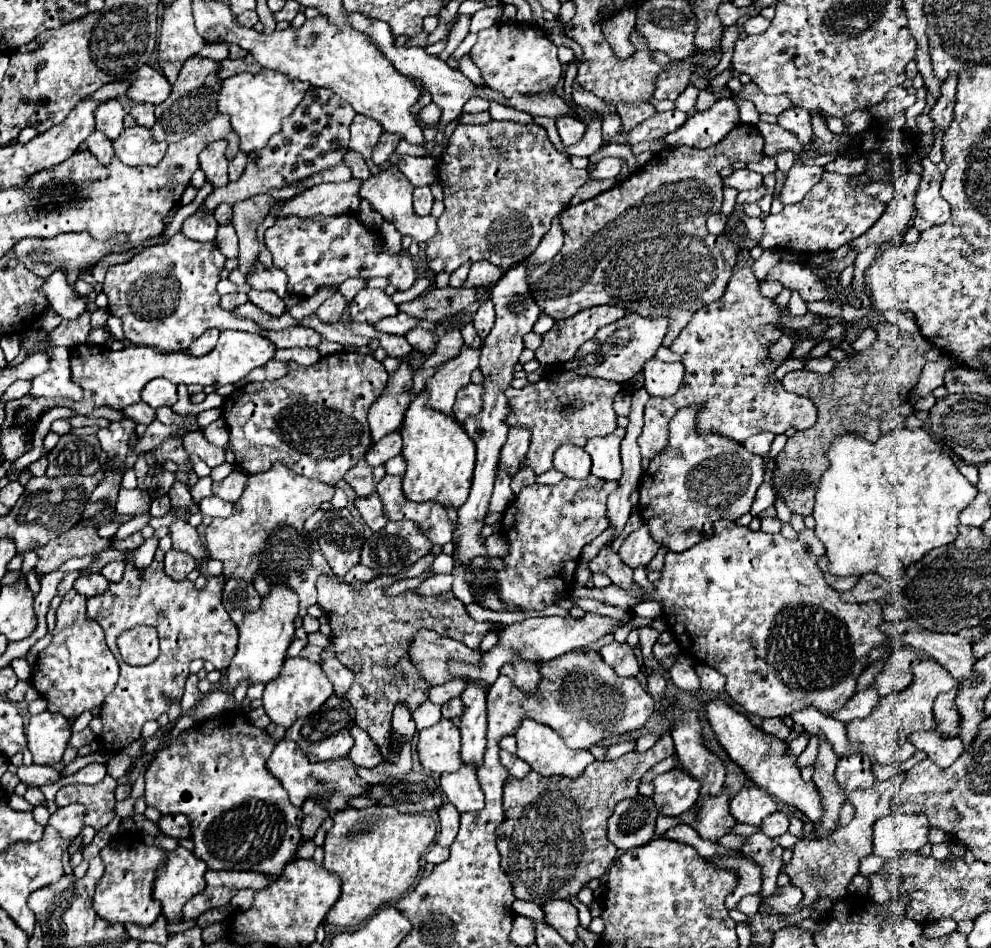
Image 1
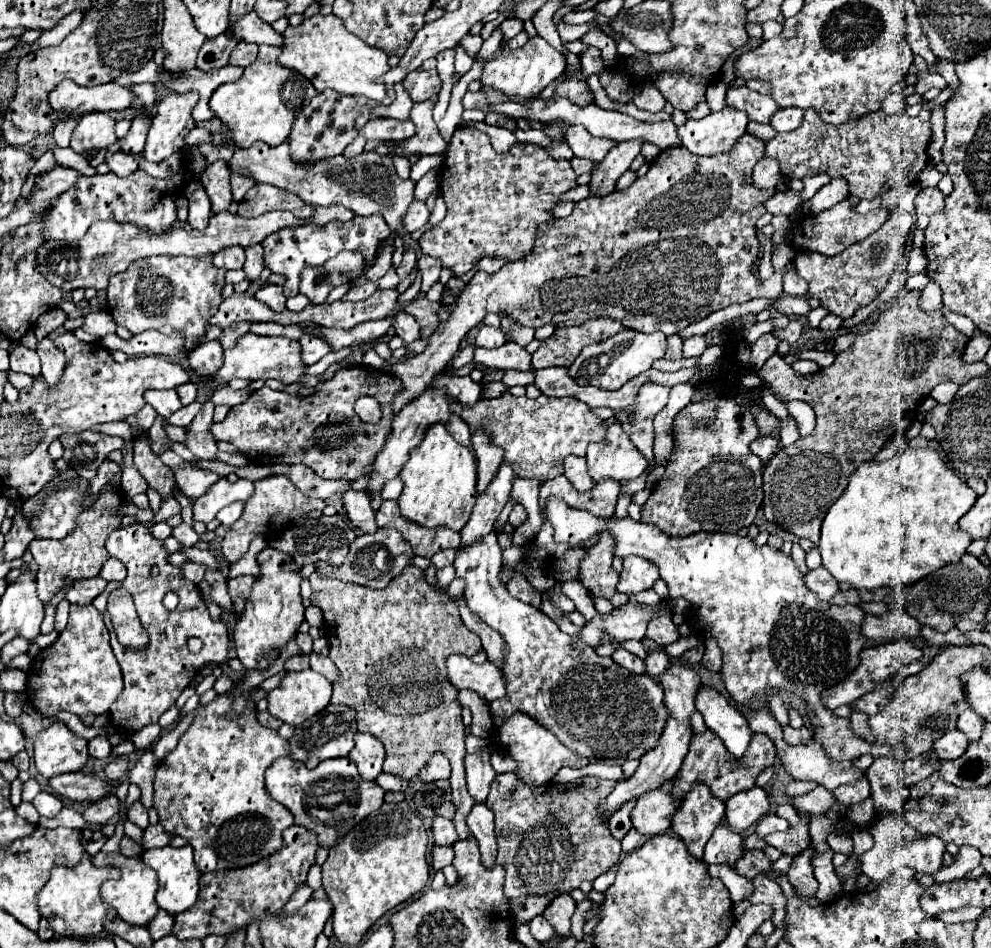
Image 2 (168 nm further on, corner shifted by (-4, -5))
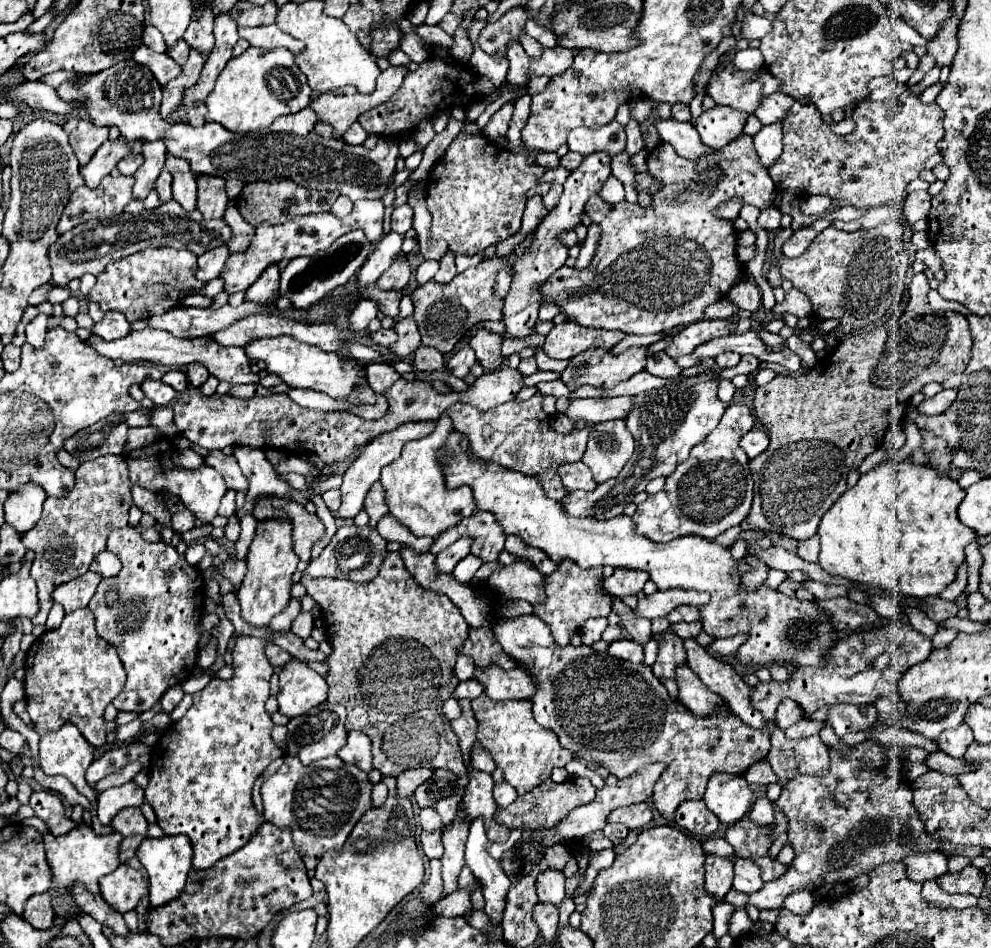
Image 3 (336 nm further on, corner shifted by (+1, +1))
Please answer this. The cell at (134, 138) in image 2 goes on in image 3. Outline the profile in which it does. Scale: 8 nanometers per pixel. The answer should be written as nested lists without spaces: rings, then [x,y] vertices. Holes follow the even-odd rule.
[[[118,139],[118,141],[106,141],[104,147],[100,147],[100,151],[92,157],[92,161],[84,167],[80,167],[80,173],[86,181],[86,185],[90,189],[98,187],[100,181],[110,175],[110,171],[118,165],[120,159],[124,159],[124,155],[130,155],[130,149],[126,147],[126,139]]]

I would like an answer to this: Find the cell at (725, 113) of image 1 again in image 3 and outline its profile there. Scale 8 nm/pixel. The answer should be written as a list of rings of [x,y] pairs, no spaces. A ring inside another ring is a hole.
[[[714,107],[698,117],[696,129],[700,133],[702,143],[706,143],[712,149],[720,149],[728,143],[732,143],[744,129],[748,115],[732,109],[732,107]]]

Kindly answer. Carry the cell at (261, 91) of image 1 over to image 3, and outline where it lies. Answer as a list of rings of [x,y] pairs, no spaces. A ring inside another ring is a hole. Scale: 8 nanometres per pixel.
[[[250,47],[238,57],[232,57],[224,71],[218,75],[214,91],[206,99],[206,121],[224,125],[234,133],[248,133],[270,127],[274,119],[298,113],[310,103],[310,85],[306,75],[294,63],[294,55],[286,49],[258,51]]]

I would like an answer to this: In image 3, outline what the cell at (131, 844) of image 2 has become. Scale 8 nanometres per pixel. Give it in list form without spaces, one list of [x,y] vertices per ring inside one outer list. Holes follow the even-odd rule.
[[[44,789],[34,791],[28,805],[34,809],[34,815],[48,825],[48,831],[54,837],[60,837],[79,825],[64,815],[64,805],[60,797],[50,791],[44,791]]]

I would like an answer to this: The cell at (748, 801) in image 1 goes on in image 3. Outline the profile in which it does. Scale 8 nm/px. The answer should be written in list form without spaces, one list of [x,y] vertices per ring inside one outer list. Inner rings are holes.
[[[716,773],[712,779],[708,779],[702,801],[712,813],[716,813],[720,823],[732,825],[750,811],[754,805],[754,795],[742,775]]]

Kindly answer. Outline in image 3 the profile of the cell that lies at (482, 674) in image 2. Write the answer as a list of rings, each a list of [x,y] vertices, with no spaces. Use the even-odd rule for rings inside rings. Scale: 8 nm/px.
[[[500,667],[476,669],[474,677],[486,685],[486,693],[494,701],[502,699],[530,699],[536,693],[536,679],[528,675],[524,669],[504,671]]]

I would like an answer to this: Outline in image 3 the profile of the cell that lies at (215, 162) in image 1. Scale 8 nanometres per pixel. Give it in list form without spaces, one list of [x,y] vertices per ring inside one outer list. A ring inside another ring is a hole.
[[[198,175],[198,211],[204,219],[222,219],[228,197],[224,191],[224,179]]]

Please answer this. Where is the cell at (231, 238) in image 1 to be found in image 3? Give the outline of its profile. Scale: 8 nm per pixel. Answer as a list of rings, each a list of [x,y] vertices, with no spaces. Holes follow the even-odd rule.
[[[220,245],[220,247],[210,249],[204,255],[200,255],[198,265],[196,265],[196,279],[200,279],[202,283],[216,279],[224,267],[228,255],[230,255],[230,251],[226,245]]]

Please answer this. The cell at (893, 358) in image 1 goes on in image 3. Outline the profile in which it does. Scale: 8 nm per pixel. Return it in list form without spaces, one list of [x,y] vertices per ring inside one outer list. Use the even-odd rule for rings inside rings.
[[[916,273],[910,285],[910,303],[898,319],[868,333],[848,335],[838,349],[822,357],[808,375],[774,377],[768,385],[756,389],[754,415],[770,431],[770,445],[764,455],[750,459],[756,487],[752,511],[748,513],[752,527],[788,535],[796,541],[812,537],[818,531],[822,515],[846,491],[848,473],[858,469],[860,463],[880,447],[890,427],[900,427],[906,421],[910,397],[928,383],[940,383],[950,373],[964,373],[972,349],[968,317],[952,311],[932,311],[926,297],[928,291],[926,275]]]

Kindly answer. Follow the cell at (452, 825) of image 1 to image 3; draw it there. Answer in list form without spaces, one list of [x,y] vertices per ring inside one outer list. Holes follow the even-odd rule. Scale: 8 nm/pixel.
[[[432,807],[420,809],[420,823],[422,823],[424,831],[434,831],[434,829],[442,827],[440,815],[436,815],[436,811],[432,811]]]

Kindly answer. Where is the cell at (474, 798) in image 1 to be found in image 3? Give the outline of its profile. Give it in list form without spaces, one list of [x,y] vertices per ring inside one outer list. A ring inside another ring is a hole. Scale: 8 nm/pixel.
[[[476,819],[466,841],[466,865],[470,867],[474,877],[482,881],[482,893],[486,899],[484,913],[488,915],[492,927],[500,927],[510,879],[504,875],[500,863],[486,853],[486,843],[488,837],[484,831],[484,823],[482,819]]]

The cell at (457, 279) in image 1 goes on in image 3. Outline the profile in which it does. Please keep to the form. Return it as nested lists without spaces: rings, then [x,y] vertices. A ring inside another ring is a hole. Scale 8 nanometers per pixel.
[[[448,251],[442,259],[440,259],[440,269],[438,269],[438,273],[434,275],[434,281],[436,283],[450,283],[452,279],[454,279],[454,275],[458,273],[456,271],[456,265],[454,265],[454,253],[452,251]]]

